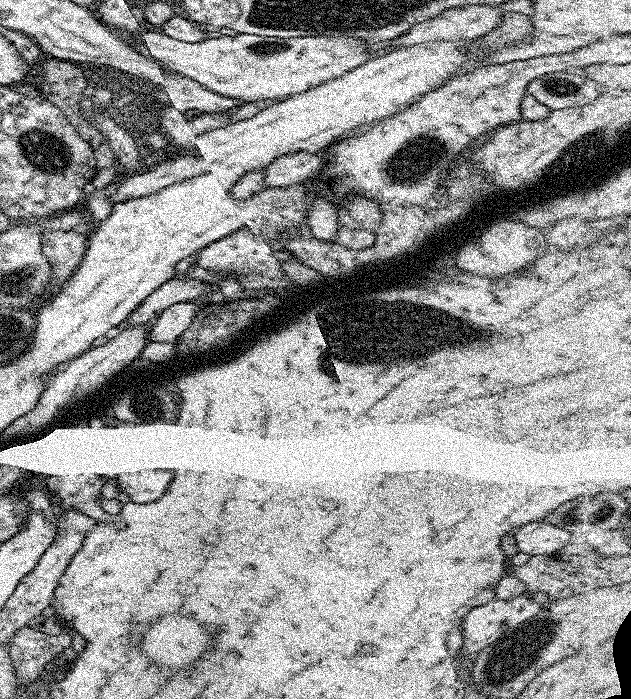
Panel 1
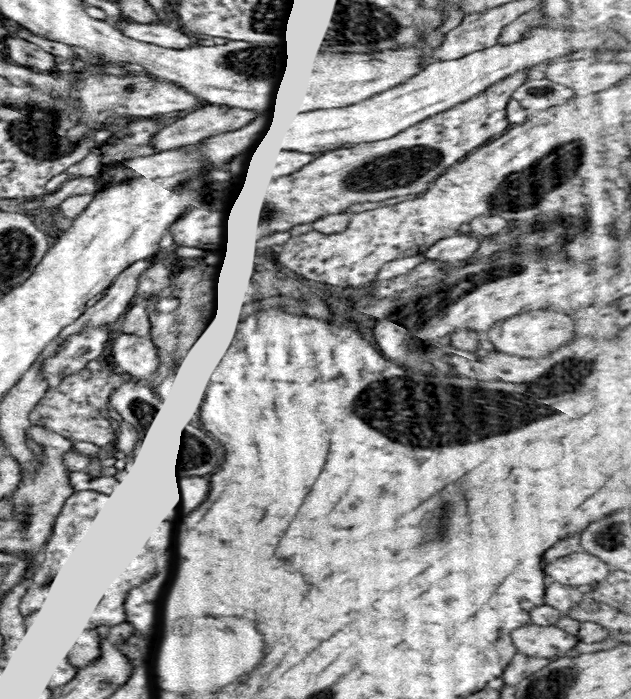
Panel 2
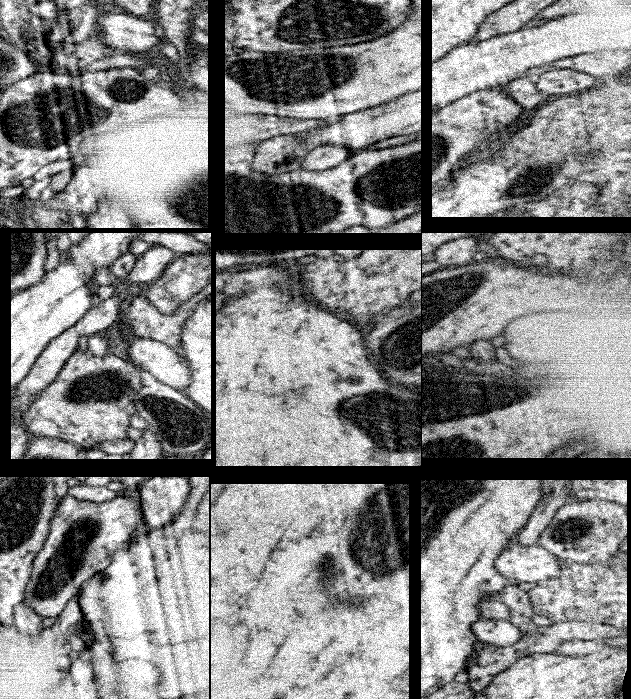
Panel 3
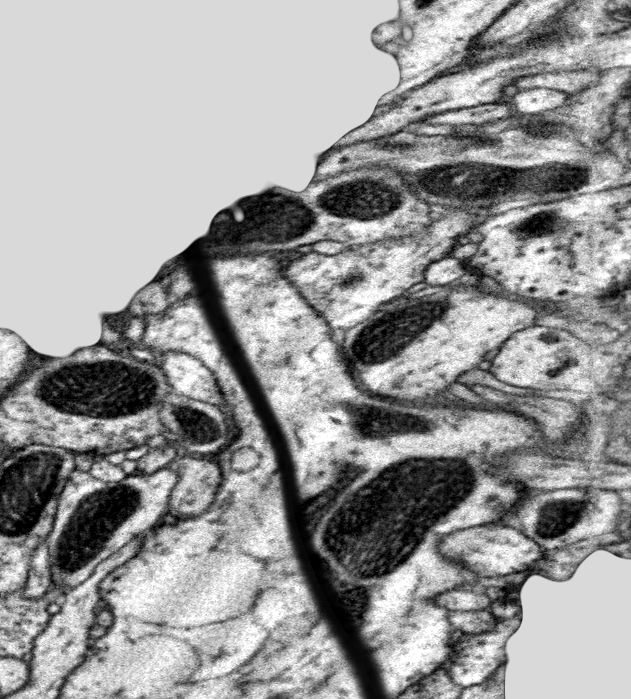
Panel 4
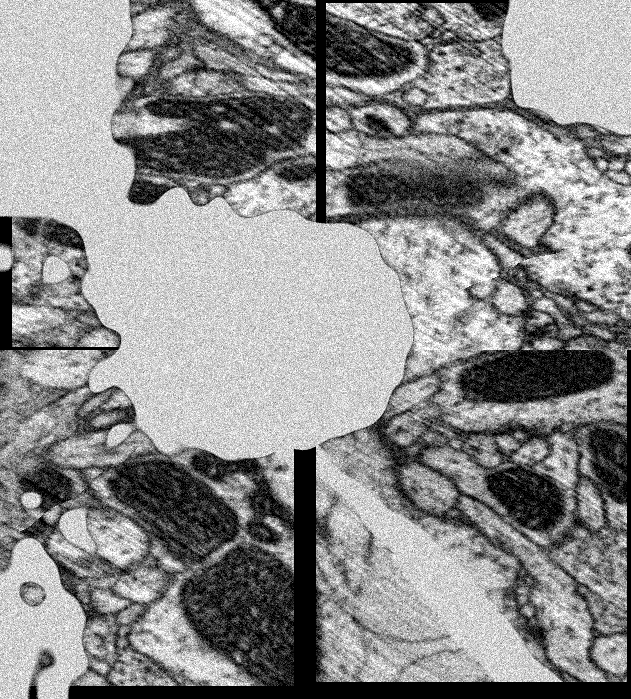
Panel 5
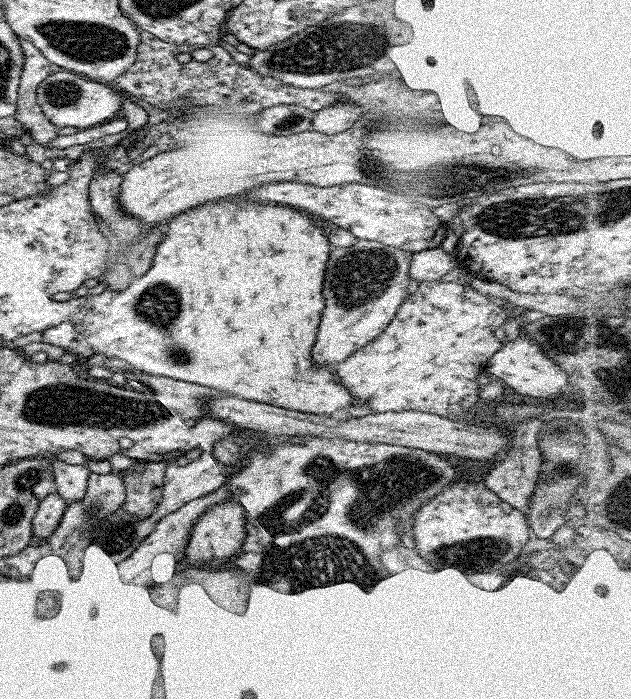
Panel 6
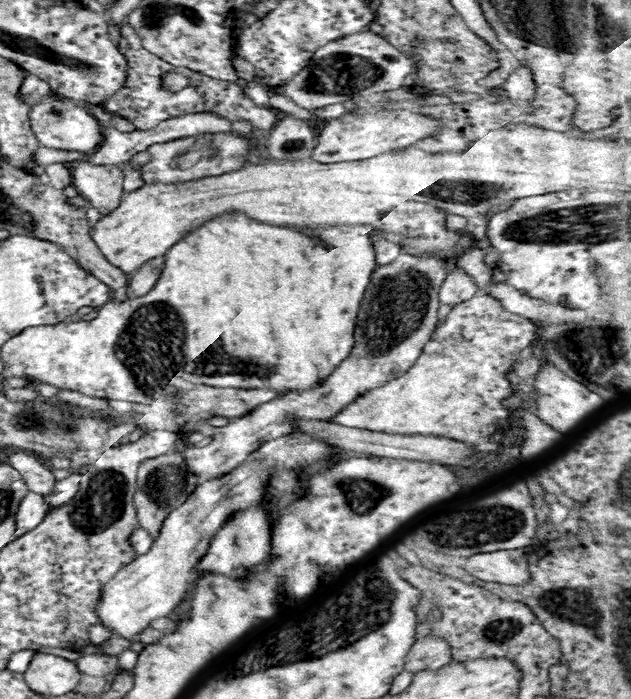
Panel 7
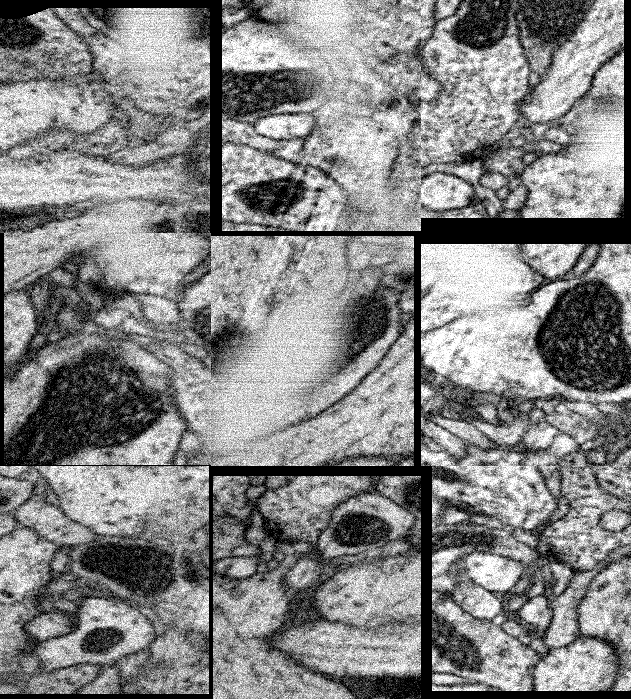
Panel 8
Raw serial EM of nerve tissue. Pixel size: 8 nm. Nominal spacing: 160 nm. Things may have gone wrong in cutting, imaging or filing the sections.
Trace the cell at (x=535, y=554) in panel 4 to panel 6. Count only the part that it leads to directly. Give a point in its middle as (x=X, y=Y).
(x=464, y=531)

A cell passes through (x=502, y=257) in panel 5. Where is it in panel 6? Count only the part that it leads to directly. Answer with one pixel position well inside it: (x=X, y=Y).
(x=139, y=258)

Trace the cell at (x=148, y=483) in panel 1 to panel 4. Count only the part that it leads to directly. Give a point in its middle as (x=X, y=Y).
(x=199, y=478)

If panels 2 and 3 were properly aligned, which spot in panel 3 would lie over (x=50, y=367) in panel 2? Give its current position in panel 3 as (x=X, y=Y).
(x=55, y=359)

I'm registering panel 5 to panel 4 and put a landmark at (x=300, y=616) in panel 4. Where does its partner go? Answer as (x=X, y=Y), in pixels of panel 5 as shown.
(x=323, y=636)

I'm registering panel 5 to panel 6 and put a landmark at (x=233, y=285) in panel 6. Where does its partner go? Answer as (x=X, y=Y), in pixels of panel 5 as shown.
(x=419, y=284)

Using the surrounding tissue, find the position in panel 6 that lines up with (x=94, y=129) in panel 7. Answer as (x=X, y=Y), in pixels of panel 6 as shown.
(x=98, y=102)

